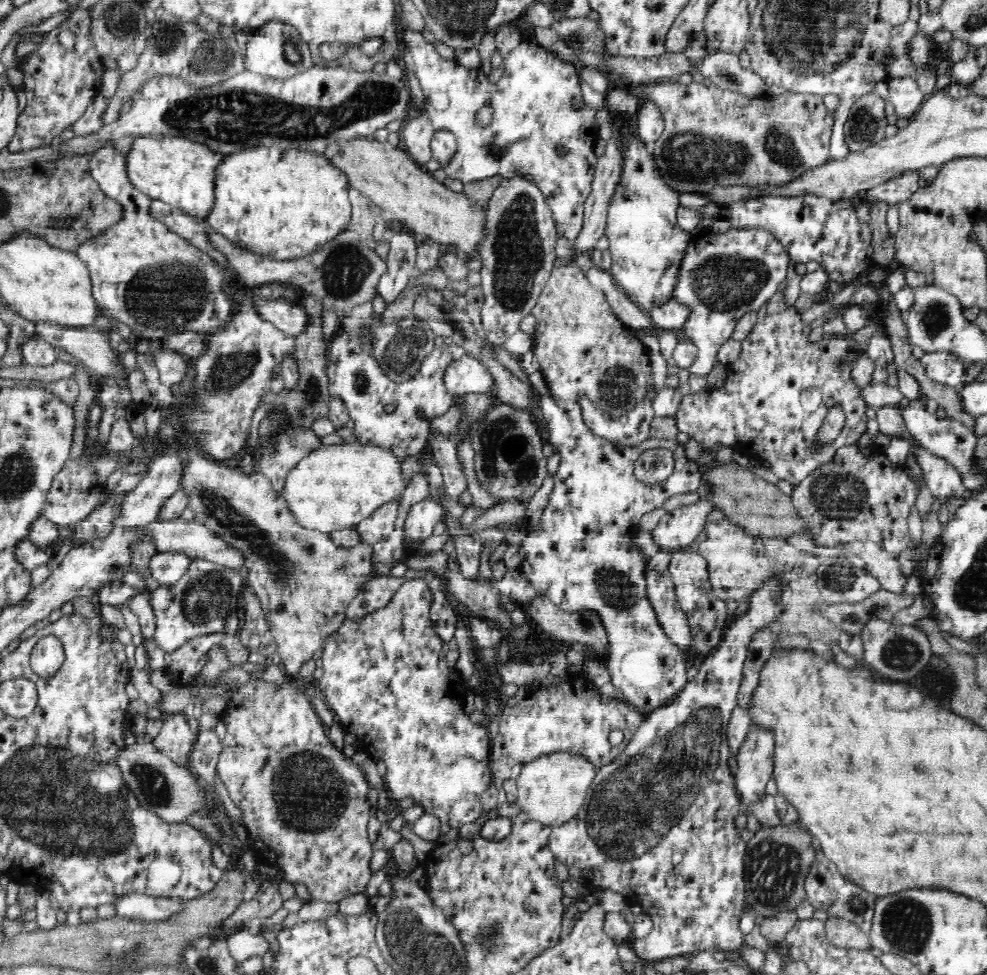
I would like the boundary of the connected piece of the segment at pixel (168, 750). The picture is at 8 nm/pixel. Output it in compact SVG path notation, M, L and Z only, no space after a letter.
M174 714L163 717L162 728L153 744L159 752L172 758L176 764L188 767L190 752L196 742L197 735L190 730L185 714Z

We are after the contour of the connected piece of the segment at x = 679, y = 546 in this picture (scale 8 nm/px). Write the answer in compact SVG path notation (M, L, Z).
M705 499L692 504L681 504L662 516L658 525L651 530L654 544L660 552L670 554L689 549L688 545L698 538L706 519L714 506Z

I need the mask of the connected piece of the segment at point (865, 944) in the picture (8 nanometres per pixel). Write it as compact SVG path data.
M829 915L824 922L824 928L828 942L836 948L861 951L871 949L869 935L864 934L853 921L849 921L844 916Z

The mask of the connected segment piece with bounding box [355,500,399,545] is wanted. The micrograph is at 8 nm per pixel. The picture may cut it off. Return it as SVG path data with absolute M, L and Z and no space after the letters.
M388 502L384 507L378 508L372 516L361 520L355 531L359 542L372 545L391 535L395 531L398 502Z

